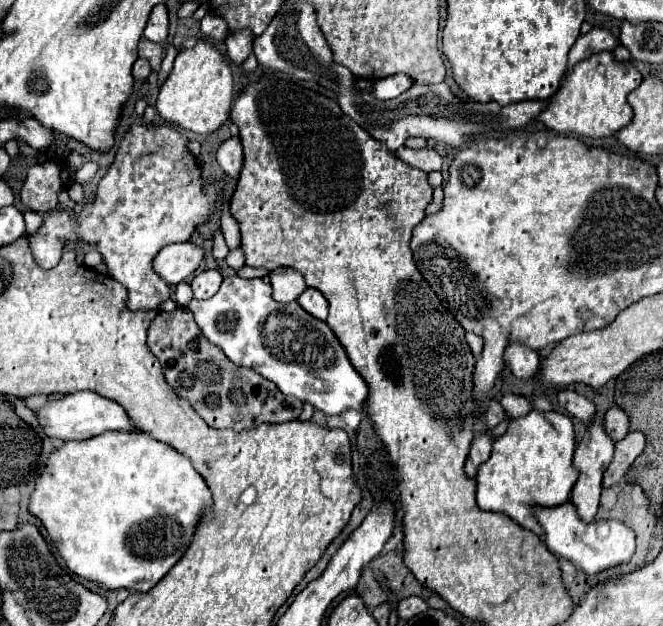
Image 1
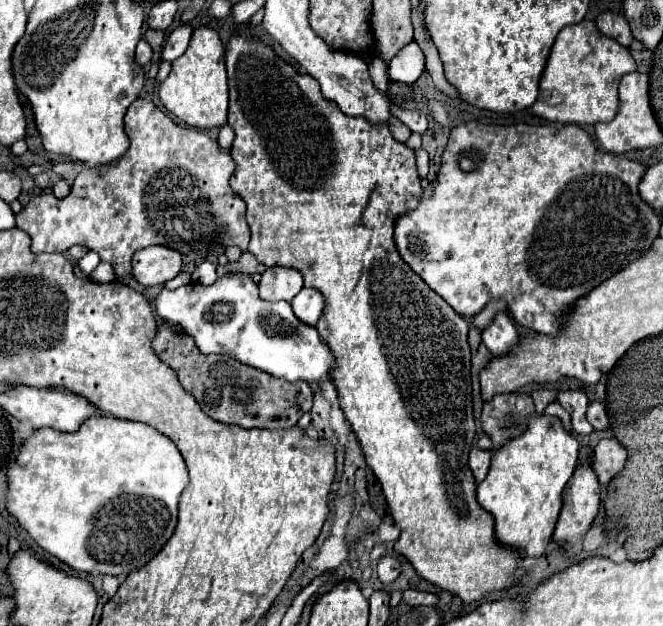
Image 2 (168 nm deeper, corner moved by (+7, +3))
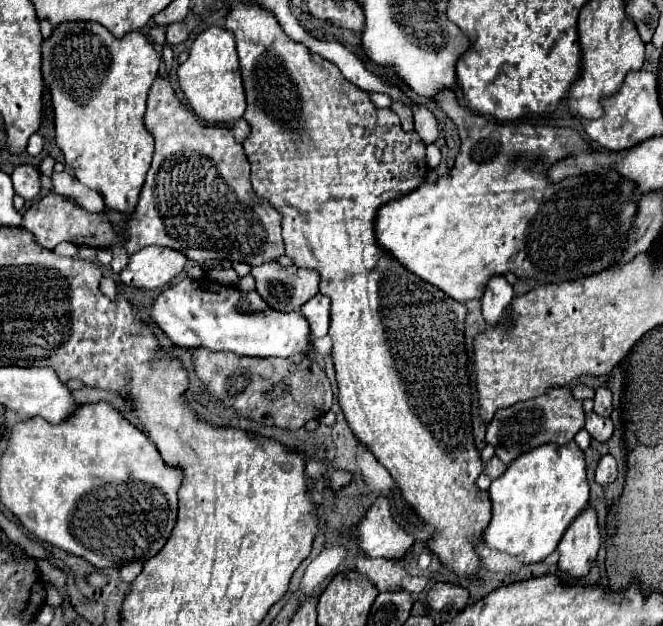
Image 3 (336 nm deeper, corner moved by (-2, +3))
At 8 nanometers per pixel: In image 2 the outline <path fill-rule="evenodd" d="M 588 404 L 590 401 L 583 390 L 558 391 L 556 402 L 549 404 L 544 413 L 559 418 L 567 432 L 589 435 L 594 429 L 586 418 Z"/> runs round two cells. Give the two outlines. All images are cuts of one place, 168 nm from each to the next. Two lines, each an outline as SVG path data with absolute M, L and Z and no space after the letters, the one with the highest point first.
M583 390L558 391L556 402L570 414L573 434L589 435L593 432L593 426L586 418L590 401Z
M552 402L545 408L544 413L546 416L551 416L554 418L559 418L561 420L561 424L563 424L563 429L565 431L573 433L572 431L572 421L570 418L570 414L562 408L557 402Z

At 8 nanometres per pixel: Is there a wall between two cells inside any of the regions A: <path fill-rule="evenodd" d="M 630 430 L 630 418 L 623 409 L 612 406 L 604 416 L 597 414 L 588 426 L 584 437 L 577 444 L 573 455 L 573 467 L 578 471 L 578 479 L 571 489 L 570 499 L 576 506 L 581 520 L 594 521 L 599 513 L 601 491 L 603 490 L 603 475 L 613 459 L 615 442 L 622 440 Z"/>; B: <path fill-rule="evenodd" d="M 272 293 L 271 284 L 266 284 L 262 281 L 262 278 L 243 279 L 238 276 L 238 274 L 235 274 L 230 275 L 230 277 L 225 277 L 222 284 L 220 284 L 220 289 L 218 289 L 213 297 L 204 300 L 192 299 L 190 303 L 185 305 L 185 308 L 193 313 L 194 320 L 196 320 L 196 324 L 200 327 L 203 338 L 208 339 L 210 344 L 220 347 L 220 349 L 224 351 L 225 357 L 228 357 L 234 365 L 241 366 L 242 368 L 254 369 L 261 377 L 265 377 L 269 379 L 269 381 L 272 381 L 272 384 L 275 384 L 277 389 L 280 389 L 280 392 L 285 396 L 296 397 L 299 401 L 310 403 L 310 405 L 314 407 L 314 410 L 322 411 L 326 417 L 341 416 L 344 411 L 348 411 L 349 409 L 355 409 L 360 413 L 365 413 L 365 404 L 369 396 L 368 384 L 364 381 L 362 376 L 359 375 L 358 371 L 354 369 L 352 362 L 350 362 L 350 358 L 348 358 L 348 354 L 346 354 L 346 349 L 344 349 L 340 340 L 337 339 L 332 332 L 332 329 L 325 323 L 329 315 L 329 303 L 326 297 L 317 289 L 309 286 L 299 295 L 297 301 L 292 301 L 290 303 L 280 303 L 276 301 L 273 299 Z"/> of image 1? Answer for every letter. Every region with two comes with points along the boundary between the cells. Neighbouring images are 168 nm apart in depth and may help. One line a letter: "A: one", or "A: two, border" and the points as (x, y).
A: two, border (603, 416), (603, 429), (614, 442)
B: two, border (296, 302), (313, 316), (324, 321)

